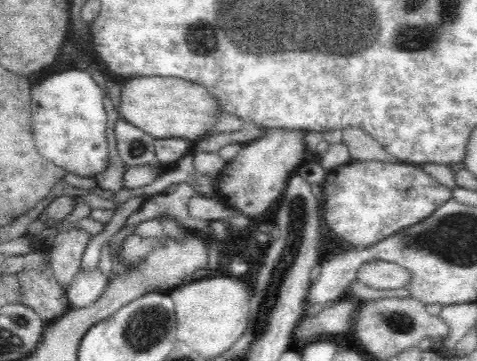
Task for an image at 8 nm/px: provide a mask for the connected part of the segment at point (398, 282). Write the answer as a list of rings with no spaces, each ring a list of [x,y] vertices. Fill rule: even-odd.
[[[381,259],[365,262],[356,273],[357,280],[375,289],[403,288],[411,276],[404,267]]]

